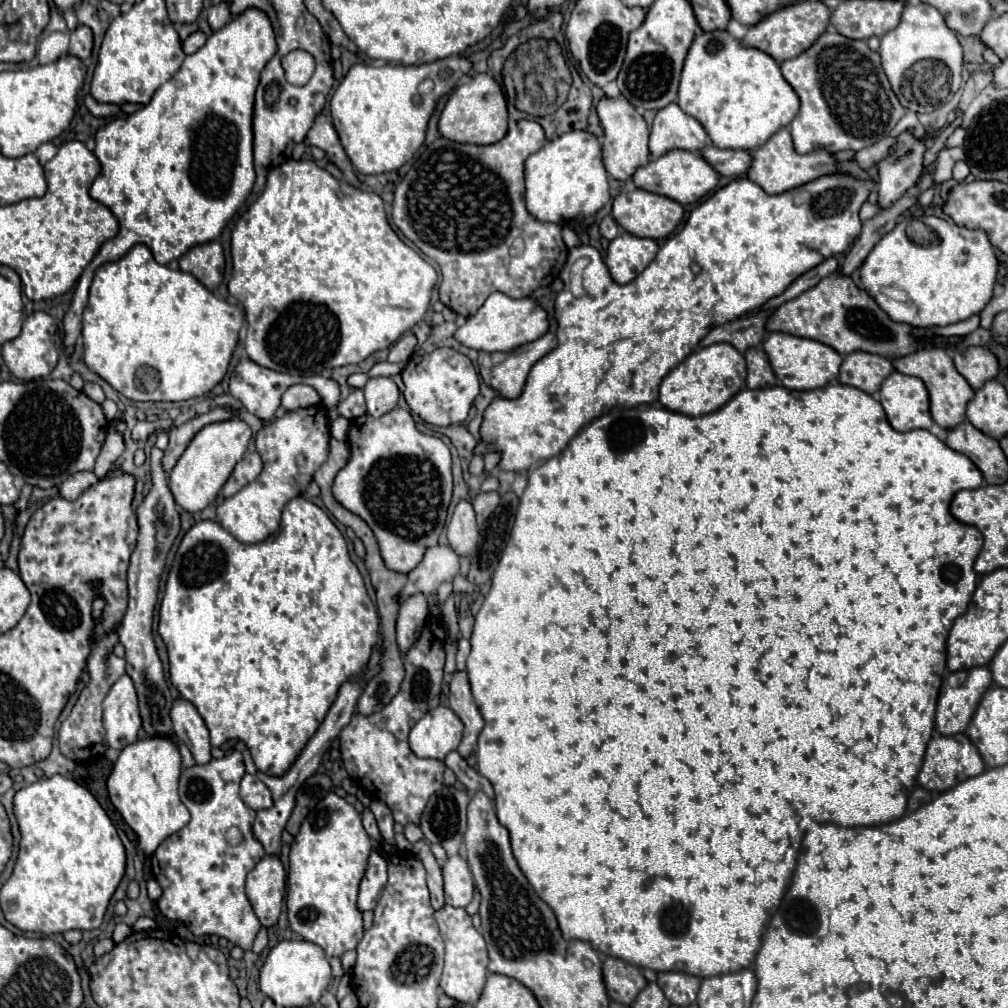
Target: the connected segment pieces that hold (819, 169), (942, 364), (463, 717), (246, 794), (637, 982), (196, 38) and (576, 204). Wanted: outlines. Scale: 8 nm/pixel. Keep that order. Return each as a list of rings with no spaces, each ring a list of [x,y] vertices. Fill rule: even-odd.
[[[784,127],[766,145],[762,145],[756,151],[752,151],[752,167],[748,169],[748,179],[758,183],[766,193],[774,195],[774,193],[784,193],[788,189],[800,187],[800,185],[804,185],[808,181],[814,181],[816,177],[832,175],[832,173],[848,173],[848,175],[852,175],[856,179],[870,179],[874,183],[878,183],[878,169],[876,169],[876,165],[872,165],[870,169],[862,169],[856,161],[842,161],[842,163],[838,163],[834,159],[834,155],[828,153],[826,149],[818,149],[818,151],[806,153],[806,155],[796,153],[794,147],[792,147],[790,131]]]
[[[930,347],[930,349],[918,349],[912,355],[898,357],[894,359],[896,371],[904,375],[914,375],[920,377],[930,393],[930,413],[932,419],[942,427],[942,429],[954,429],[956,425],[966,421],[966,405],[974,397],[974,389],[968,385],[968,381],[956,371],[952,357],[940,349],[940,347]]]
[[[454,673],[452,675],[452,683],[450,683],[450,709],[460,717],[460,721],[464,723],[464,737],[458,745],[458,753],[468,759],[468,755],[474,751],[474,745],[476,745],[476,739],[482,731],[482,725],[484,725],[484,719],[472,699],[472,693],[470,693],[470,683],[468,683],[468,677],[466,673]]]
[[[244,775],[242,777],[240,797],[254,811],[272,807],[272,795],[270,795],[268,787],[258,777],[254,777],[254,775]]]
[[[608,957],[602,969],[604,969],[604,985],[610,999],[622,1005],[632,1005],[636,995],[646,987],[640,969],[622,959]]]
[[[196,31],[196,33],[192,33],[192,35],[182,43],[182,47],[184,47],[184,53],[190,55],[190,53],[196,53],[204,43],[206,43],[206,35],[204,35],[202,31]]]
[[[588,131],[564,133],[526,159],[526,207],[538,221],[564,223],[590,217],[608,199],[608,173],[602,163],[602,147],[598,137]]]

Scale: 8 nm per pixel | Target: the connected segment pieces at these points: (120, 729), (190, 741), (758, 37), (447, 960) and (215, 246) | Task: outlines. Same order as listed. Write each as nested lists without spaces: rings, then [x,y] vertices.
[[[122,675],[104,699],[102,723],[106,729],[106,741],[112,749],[124,749],[138,739],[142,725],[138,711],[138,697],[128,675]]]
[[[182,697],[174,699],[174,705],[172,705],[172,731],[176,733],[178,741],[188,745],[198,765],[204,765],[212,759],[206,723],[198,715],[196,707]]]
[[[802,1],[796,5],[788,5],[784,9],[778,9],[776,13],[770,13],[768,17],[760,19],[756,25],[748,27],[748,33],[740,39],[742,45],[760,49],[774,57],[778,63],[798,57],[802,51],[806,51],[818,37],[820,33],[826,31],[830,23],[830,11],[824,3],[820,1]]]
[[[444,905],[440,911],[436,911],[436,921],[440,927],[440,935],[446,947],[444,955],[444,971],[440,987],[444,993],[460,1003],[476,1003],[482,995],[482,989],[486,985],[488,977],[488,951],[484,937],[474,929],[470,915],[466,909],[456,909],[450,905]]]
[[[218,241],[192,247],[180,257],[180,269],[192,273],[204,287],[216,291],[224,277],[224,251]]]

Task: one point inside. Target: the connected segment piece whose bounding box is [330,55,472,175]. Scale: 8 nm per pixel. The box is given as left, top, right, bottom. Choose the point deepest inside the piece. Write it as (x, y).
(381, 119)

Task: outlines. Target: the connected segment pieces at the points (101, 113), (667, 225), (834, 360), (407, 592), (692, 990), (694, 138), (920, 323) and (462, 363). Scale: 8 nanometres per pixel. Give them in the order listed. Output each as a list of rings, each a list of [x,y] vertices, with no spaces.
[[[86,97],[84,103],[86,103],[88,111],[90,111],[94,117],[112,117],[112,115],[118,115],[118,113],[120,113],[120,105],[98,103],[98,101],[94,101],[92,97]]]
[[[634,189],[634,191],[624,191],[614,199],[612,217],[628,233],[634,233],[638,237],[662,239],[662,237],[668,237],[678,227],[678,223],[684,217],[684,207],[670,197],[656,195],[656,193],[650,193],[650,191],[644,191],[644,189]]]
[[[772,331],[768,335],[768,339],[764,339],[762,343],[764,353],[768,355],[768,361],[778,377],[778,381],[794,391],[806,391],[806,389],[818,389],[824,387],[832,381],[832,377],[838,377],[838,369],[842,363],[842,355],[836,353],[832,347],[814,341],[814,339],[806,339],[806,337],[796,337],[790,333],[778,333]]]
[[[430,547],[416,569],[408,573],[408,581],[400,591],[398,601],[404,603],[410,595],[434,595],[444,581],[452,581],[460,571],[458,555],[450,547]]]
[[[658,973],[658,985],[666,999],[674,1005],[688,1007],[696,1003],[696,993],[700,989],[700,977],[688,973]]]
[[[676,103],[666,105],[654,117],[650,133],[650,155],[662,157],[672,149],[700,151],[708,143],[704,127],[690,115],[686,115]]]
[[[922,217],[916,225],[906,219],[898,221],[896,227],[874,245],[859,271],[861,287],[894,321],[912,327],[944,327],[964,321],[986,307],[992,299],[998,259],[984,231],[958,227],[940,217]]]
[[[436,349],[420,359],[416,365],[408,365],[402,371],[402,381],[404,381],[404,397],[420,419],[426,423],[438,425],[438,427],[448,427],[448,425],[460,425],[468,411],[470,405],[474,403],[480,387],[478,373],[472,365],[472,361],[454,351],[454,349]]]

